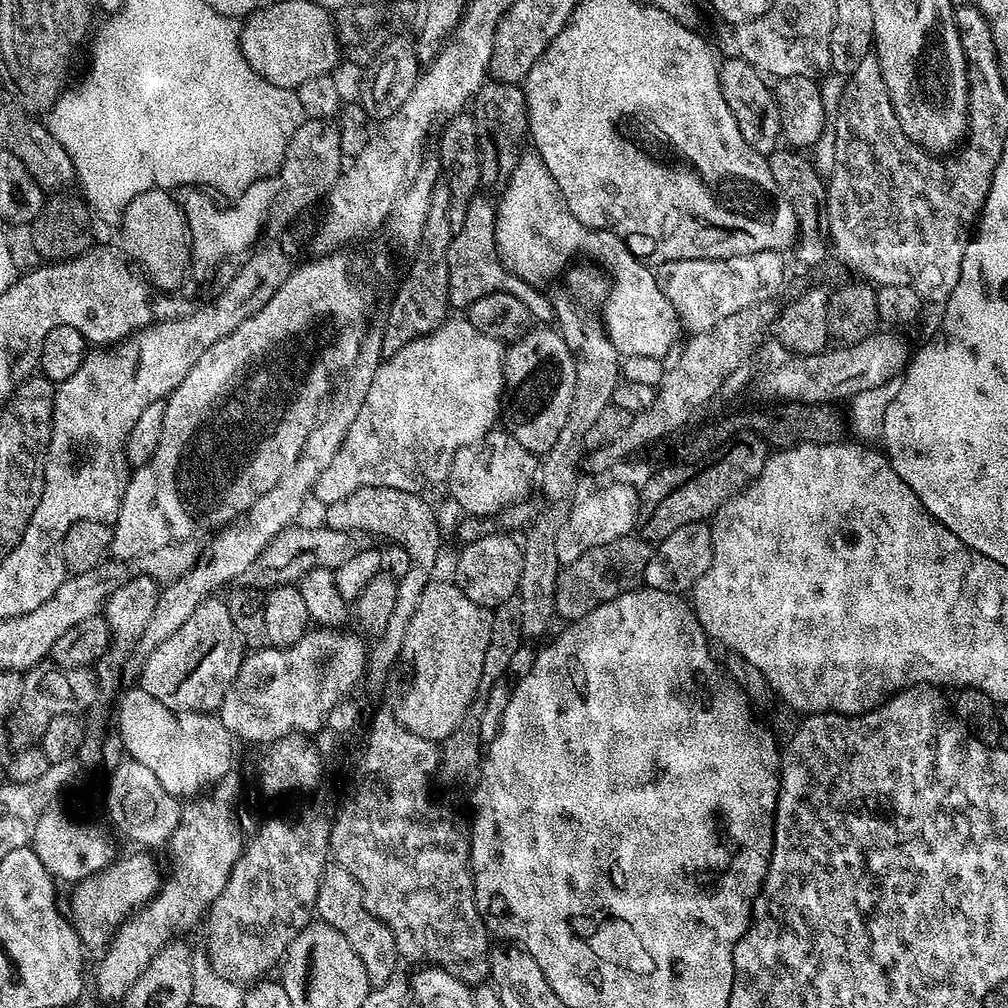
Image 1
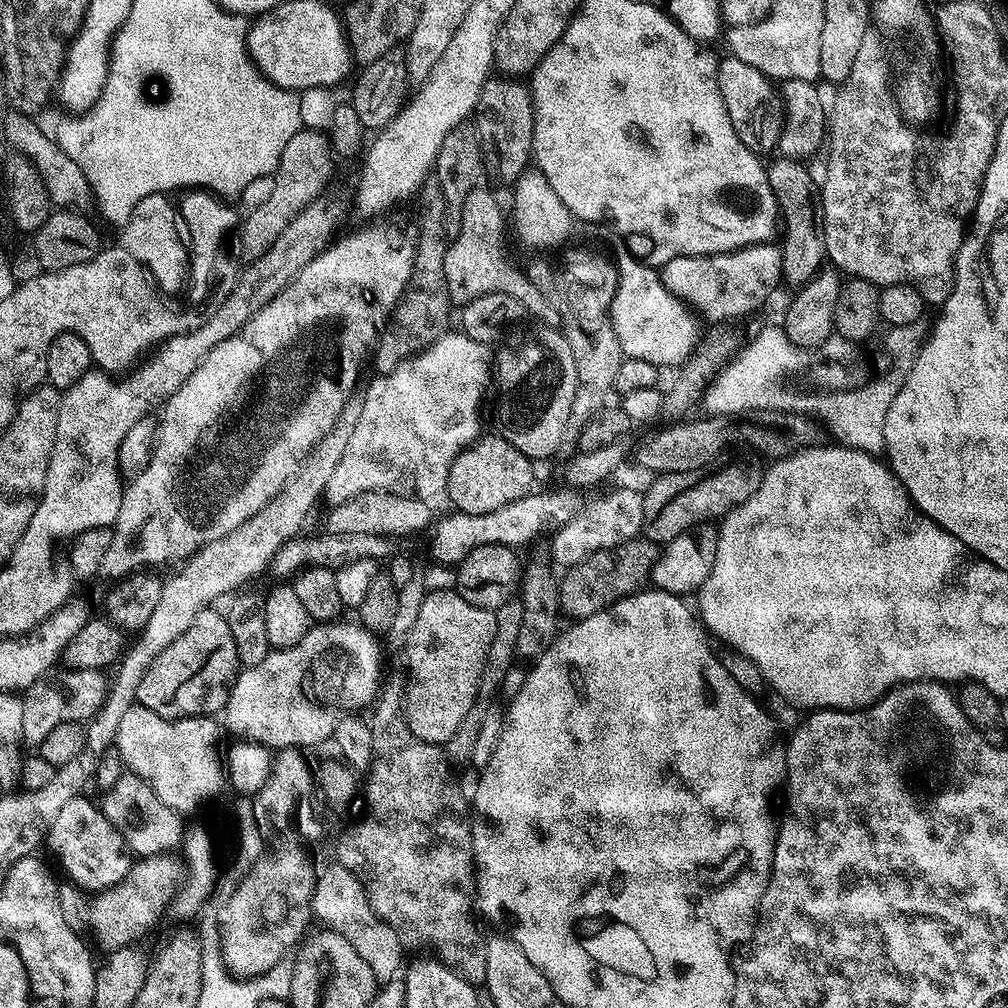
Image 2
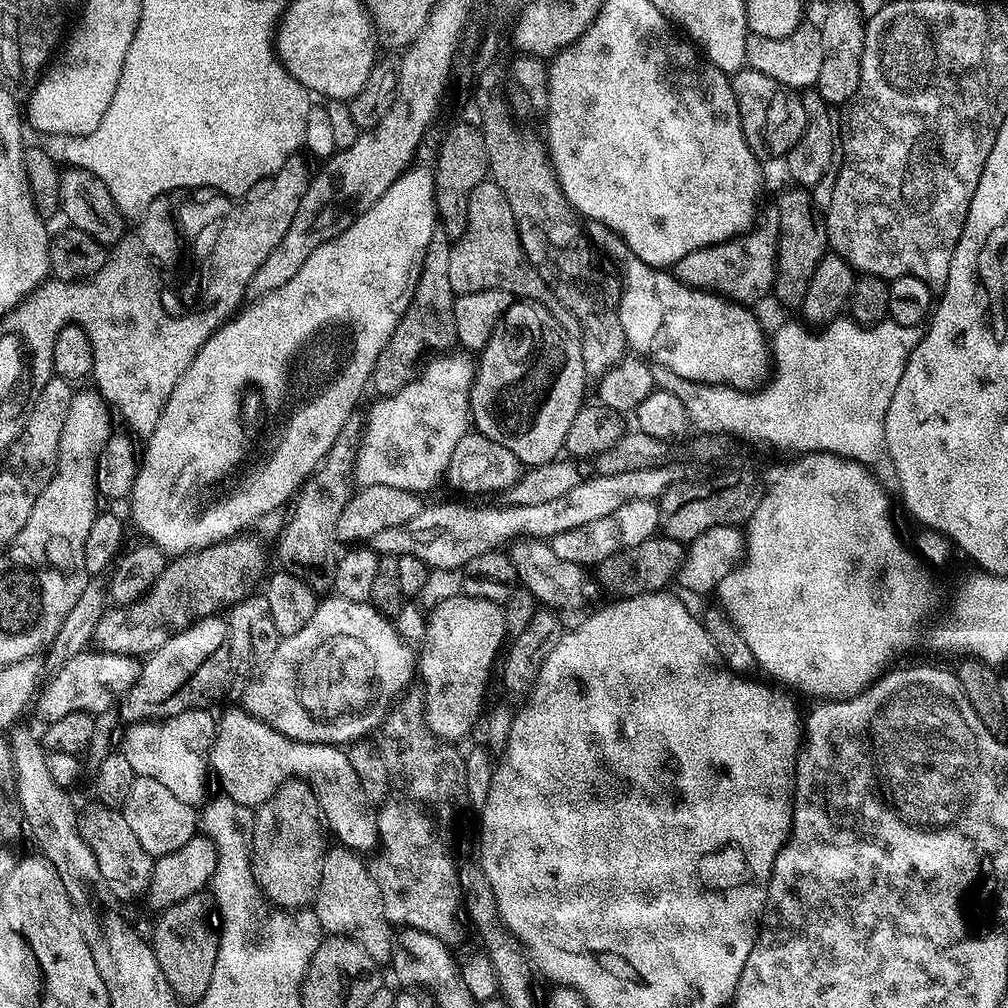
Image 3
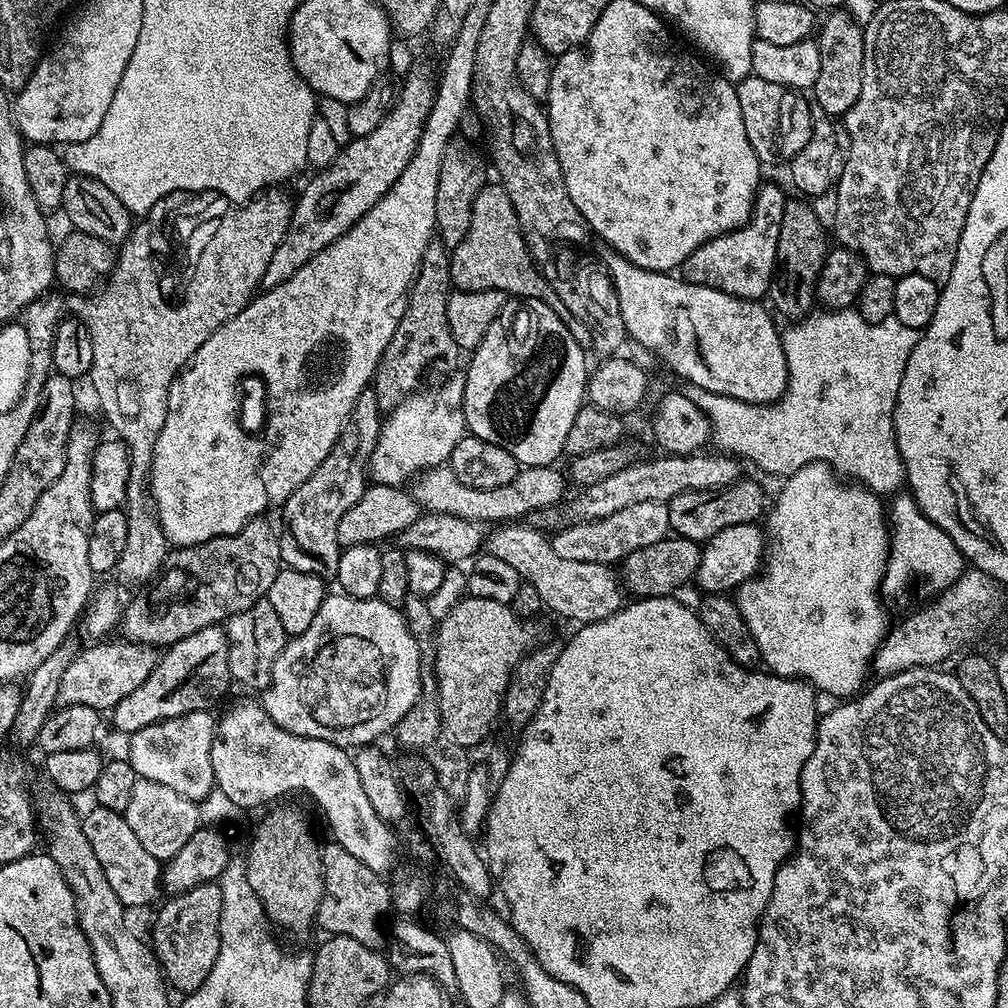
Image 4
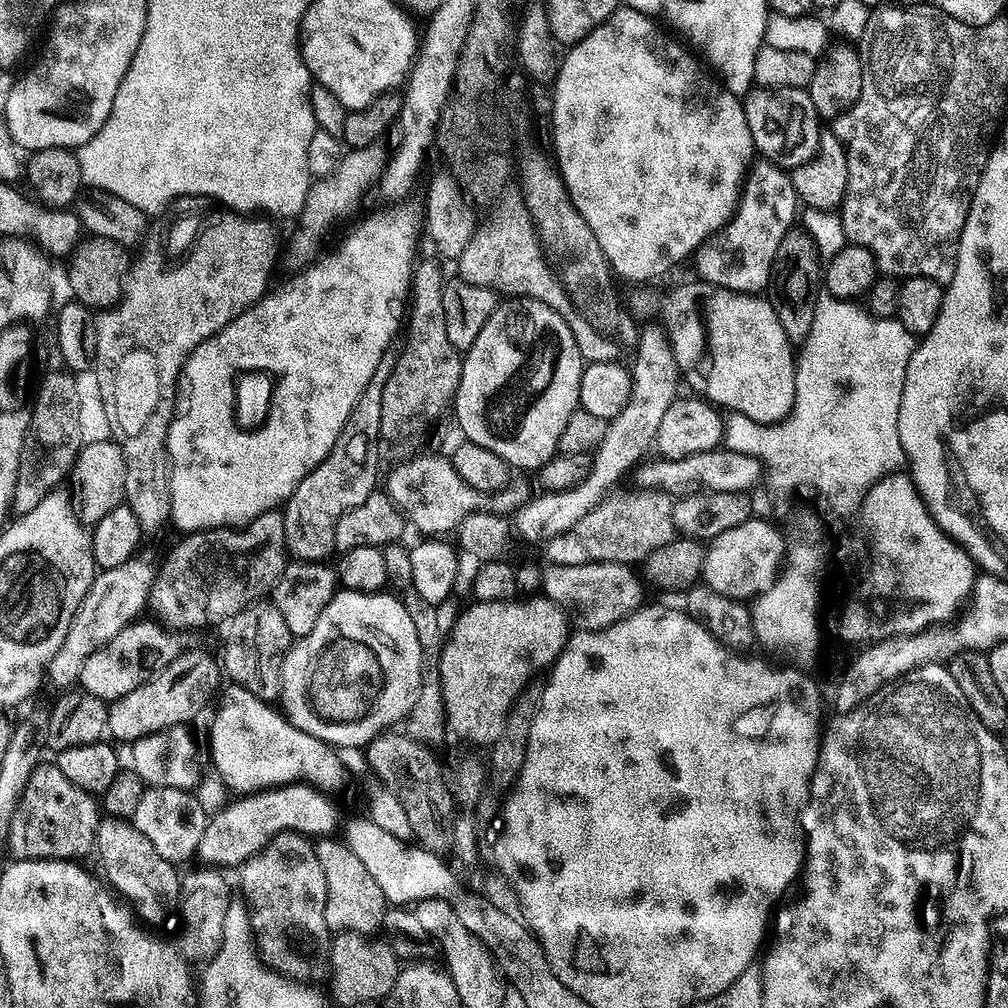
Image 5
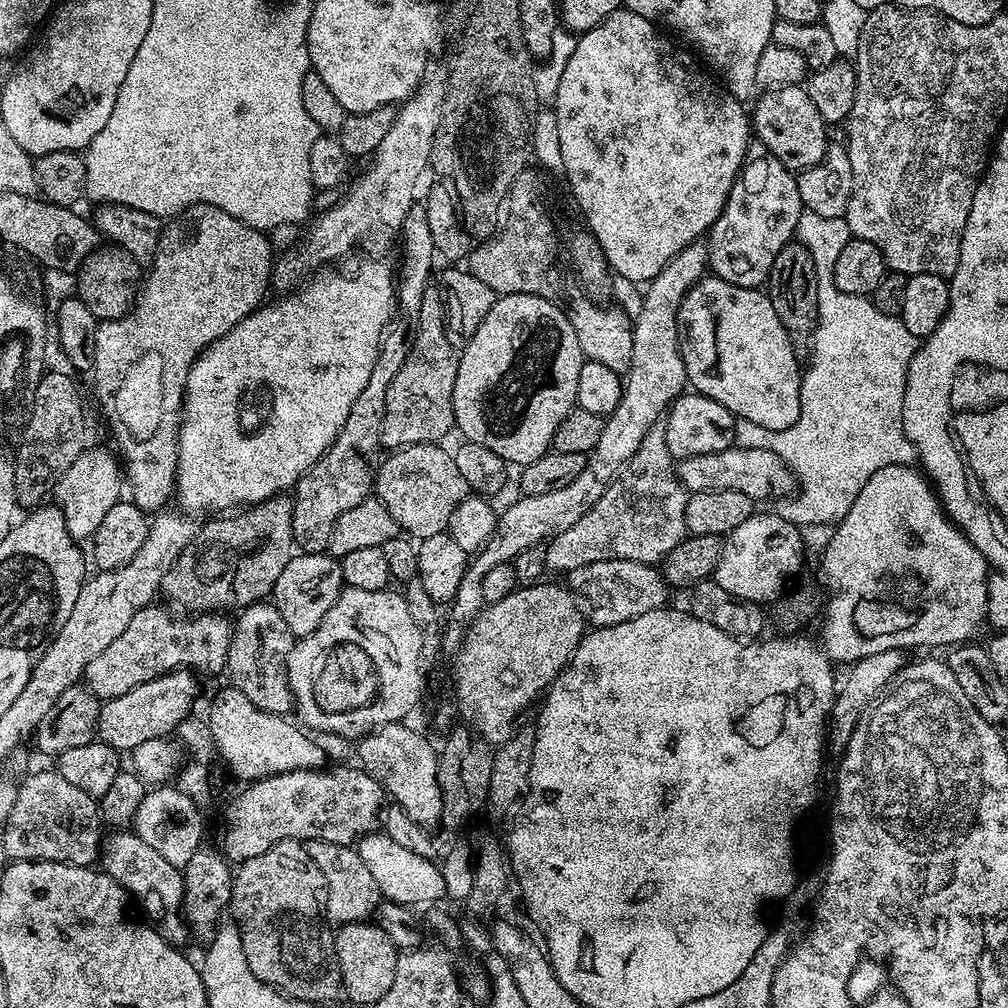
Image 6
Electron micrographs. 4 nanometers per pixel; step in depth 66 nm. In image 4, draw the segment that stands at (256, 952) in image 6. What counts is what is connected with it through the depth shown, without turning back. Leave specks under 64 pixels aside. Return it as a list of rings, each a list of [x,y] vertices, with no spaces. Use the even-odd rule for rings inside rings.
[[[273,807],[265,811],[252,845],[248,848],[246,863],[250,886],[264,904],[264,910],[277,925],[300,928],[312,924],[324,893],[324,871],[322,870],[321,841],[316,841],[310,825],[300,812],[292,808]]]

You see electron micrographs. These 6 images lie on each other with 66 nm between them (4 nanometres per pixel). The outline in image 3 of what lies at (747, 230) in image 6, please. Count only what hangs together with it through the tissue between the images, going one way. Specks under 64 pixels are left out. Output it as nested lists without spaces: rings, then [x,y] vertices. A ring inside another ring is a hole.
[[[769,218],[762,224],[735,240],[727,240],[686,254],[686,258],[674,265],[676,279],[692,288],[715,292],[725,300],[745,306],[756,306],[767,292],[769,295],[773,291],[776,282],[776,240],[780,237],[780,225],[775,219]]]

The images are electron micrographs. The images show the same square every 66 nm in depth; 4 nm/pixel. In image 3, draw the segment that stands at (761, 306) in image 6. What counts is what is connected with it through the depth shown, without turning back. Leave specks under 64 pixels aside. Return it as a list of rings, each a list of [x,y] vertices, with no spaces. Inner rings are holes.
[[[629,255],[627,259],[624,272],[622,271],[620,317],[622,330],[628,339],[628,348],[635,355],[652,364],[660,364],[666,370],[674,370],[674,374],[682,378],[697,380],[703,384],[729,384],[732,388],[754,390],[765,383],[770,372],[770,344],[751,307],[725,300],[715,292],[692,288],[676,279],[671,271],[651,268],[636,256]]]

